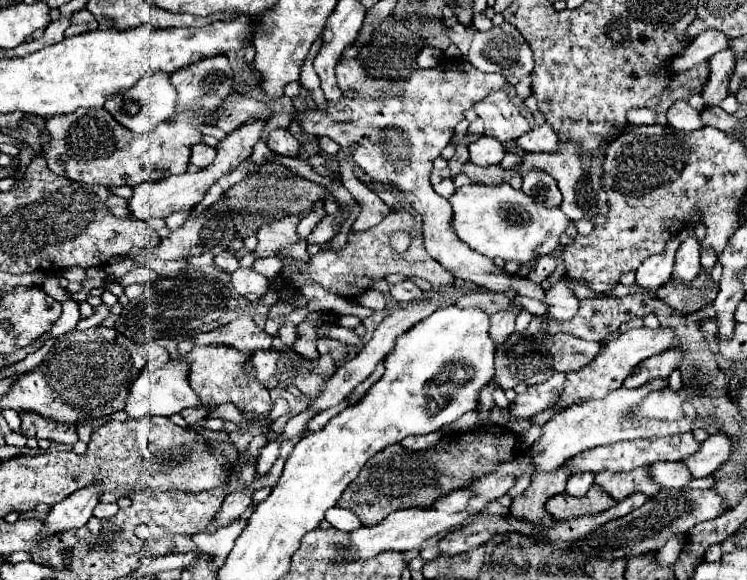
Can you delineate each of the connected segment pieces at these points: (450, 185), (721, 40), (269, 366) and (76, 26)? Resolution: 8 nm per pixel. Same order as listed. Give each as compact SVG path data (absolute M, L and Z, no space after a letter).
M452 178L443 179L441 182L433 185L433 188L438 195L446 199L449 199L456 190Z
M706 30L706 32L702 32L702 34L698 34L698 36L694 38L694 42L682 52L682 56L678 56L678 58L672 60L670 70L672 70L674 74L684 72L684 70L692 68L694 64L704 62L704 60L708 60L710 56L718 54L718 50L728 48L728 44L730 44L730 36L726 36L726 34L717 30Z
M266 348L266 350L256 350L252 356L252 362L258 372L258 380L266 386L266 380L276 372L276 362L280 360L280 350L276 348Z
M84 8L84 10L80 10L78 14L74 12L72 24L70 24L70 28L68 28L64 34L66 34L66 36L74 36L74 34L92 32L92 30L98 30L98 22L96 22L96 18Z

